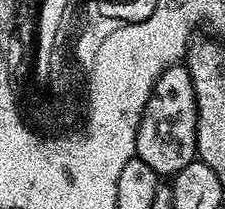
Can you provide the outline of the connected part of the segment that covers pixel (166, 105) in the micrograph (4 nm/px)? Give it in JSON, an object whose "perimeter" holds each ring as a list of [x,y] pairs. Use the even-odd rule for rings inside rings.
{"perimeter":[[[184,63],[173,64],[155,82],[151,90],[151,98],[147,98],[147,106],[143,110],[143,118],[136,131],[136,157],[145,162],[156,172],[158,177],[171,178],[197,158],[197,107],[195,106],[195,86]]]}

